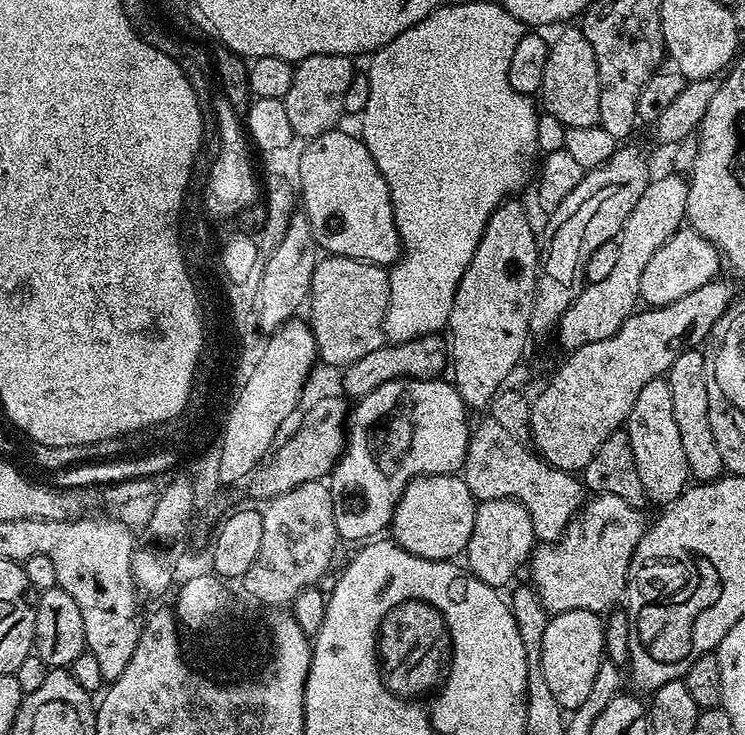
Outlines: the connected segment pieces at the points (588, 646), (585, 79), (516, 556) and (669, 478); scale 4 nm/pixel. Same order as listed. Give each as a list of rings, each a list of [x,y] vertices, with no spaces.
[[[570,610],[557,612],[549,619],[546,634],[542,634],[542,674],[546,674],[546,682],[554,698],[565,710],[582,706],[590,694],[594,678],[598,675],[598,666],[606,659],[604,655],[604,620],[601,613],[590,610]]]
[[[568,26],[564,30],[557,40],[551,41],[546,58],[546,74],[542,77],[538,96],[542,101],[543,111],[549,116],[558,118],[558,122],[562,122],[565,128],[594,126],[600,123],[598,66],[594,62],[594,49],[590,47],[590,42],[586,42],[586,34],[579,26]]]
[[[482,500],[476,505],[474,518],[474,534],[470,534],[470,542],[466,549],[466,567],[472,575],[477,576],[492,588],[503,589],[503,584],[511,585],[516,571],[529,563],[530,557],[537,547],[534,526],[530,522],[530,514],[516,500]]]
[[[667,379],[651,380],[642,386],[638,402],[634,402],[628,415],[626,431],[634,450],[634,466],[638,466],[638,478],[642,478],[649,501],[659,506],[671,504],[689,487],[690,473],[686,450],[682,450],[682,437],[678,435],[678,422],[674,422],[674,402],[670,402]]]

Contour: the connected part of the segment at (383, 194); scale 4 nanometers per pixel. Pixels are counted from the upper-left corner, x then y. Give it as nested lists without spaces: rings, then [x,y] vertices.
[[[339,127],[331,128],[326,134],[318,134],[303,145],[304,153],[300,156],[300,184],[298,180],[298,200],[302,211],[310,222],[317,249],[333,256],[391,266],[400,259],[402,245],[394,222],[394,210],[386,178],[382,178],[378,166],[374,166],[374,158],[370,158],[370,150],[366,150],[359,135],[352,133],[351,136],[348,132],[340,131]]]

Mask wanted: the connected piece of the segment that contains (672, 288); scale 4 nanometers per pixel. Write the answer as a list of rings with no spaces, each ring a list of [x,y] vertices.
[[[682,226],[661,246],[658,254],[650,258],[646,270],[642,270],[640,299],[648,306],[673,304],[678,298],[698,290],[698,286],[706,286],[706,282],[717,279],[721,275],[720,264],[722,268],[720,251],[691,226]]]

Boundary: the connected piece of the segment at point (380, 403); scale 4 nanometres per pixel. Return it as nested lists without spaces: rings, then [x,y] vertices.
[[[402,377],[400,379],[390,380],[382,383],[376,390],[371,390],[360,399],[355,401],[354,407],[351,409],[346,425],[346,439],[344,441],[344,453],[336,459],[336,465],[332,468],[330,475],[327,477],[326,483],[332,501],[334,502],[334,526],[338,530],[340,540],[360,540],[359,542],[367,541],[369,538],[376,538],[381,535],[380,532],[389,527],[392,523],[392,515],[396,509],[396,504],[400,500],[404,488],[409,484],[415,476],[447,476],[456,474],[463,469],[464,455],[468,449],[468,438],[470,435],[470,423],[468,424],[468,415],[470,409],[465,404],[464,399],[458,394],[455,383],[444,381],[444,378],[435,378],[420,380],[418,377]]]

